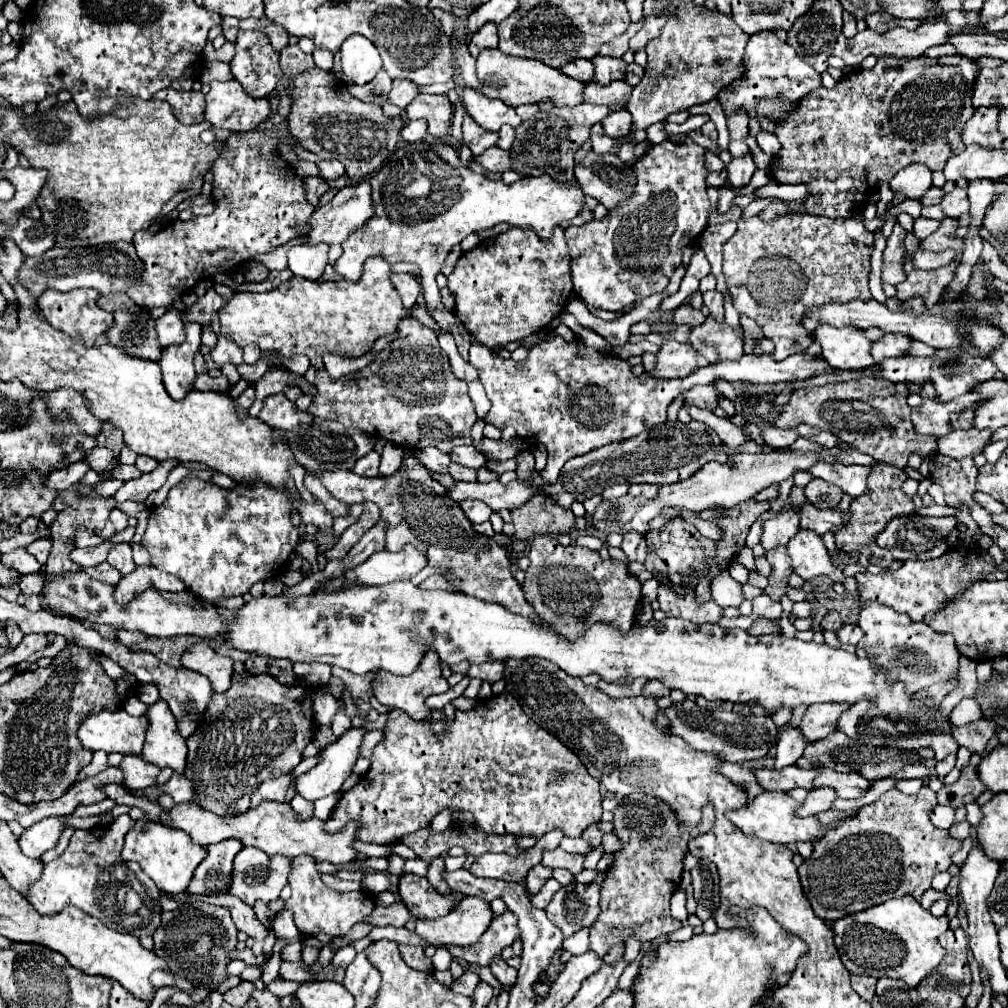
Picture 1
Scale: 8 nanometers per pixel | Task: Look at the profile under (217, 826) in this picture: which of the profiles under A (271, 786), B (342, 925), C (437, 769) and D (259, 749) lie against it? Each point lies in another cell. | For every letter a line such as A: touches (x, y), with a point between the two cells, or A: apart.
A: touches (267, 800)
B: touches (305, 854)
C: touches (342, 828)
D: touches (218, 813)

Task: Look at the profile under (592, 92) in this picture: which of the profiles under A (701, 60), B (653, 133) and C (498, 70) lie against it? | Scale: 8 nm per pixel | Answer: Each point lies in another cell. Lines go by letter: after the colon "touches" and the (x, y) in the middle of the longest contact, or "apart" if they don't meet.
A: touches (629, 98)
B: apart
C: touches (581, 93)

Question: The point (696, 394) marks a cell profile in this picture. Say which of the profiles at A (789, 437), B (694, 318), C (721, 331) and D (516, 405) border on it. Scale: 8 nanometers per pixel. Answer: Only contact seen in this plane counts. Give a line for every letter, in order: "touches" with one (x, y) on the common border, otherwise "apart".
A: apart
B: apart
C: apart
D: touches (698, 384)

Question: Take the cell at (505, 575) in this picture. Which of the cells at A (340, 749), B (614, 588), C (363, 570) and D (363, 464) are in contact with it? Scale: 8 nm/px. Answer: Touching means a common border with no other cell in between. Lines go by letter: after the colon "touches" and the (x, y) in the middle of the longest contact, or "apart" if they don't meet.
A: apart
B: touches (530, 604)
C: touches (413, 547)
D: touches (364, 476)

